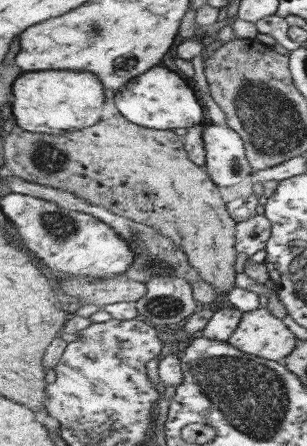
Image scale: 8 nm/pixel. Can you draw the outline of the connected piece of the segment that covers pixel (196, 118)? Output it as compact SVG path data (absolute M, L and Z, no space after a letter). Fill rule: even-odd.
M155 67L139 78L133 78L123 86L123 90L115 98L117 108L135 124L156 130L184 130L203 123L205 110L199 104L195 90L179 76L166 67Z

